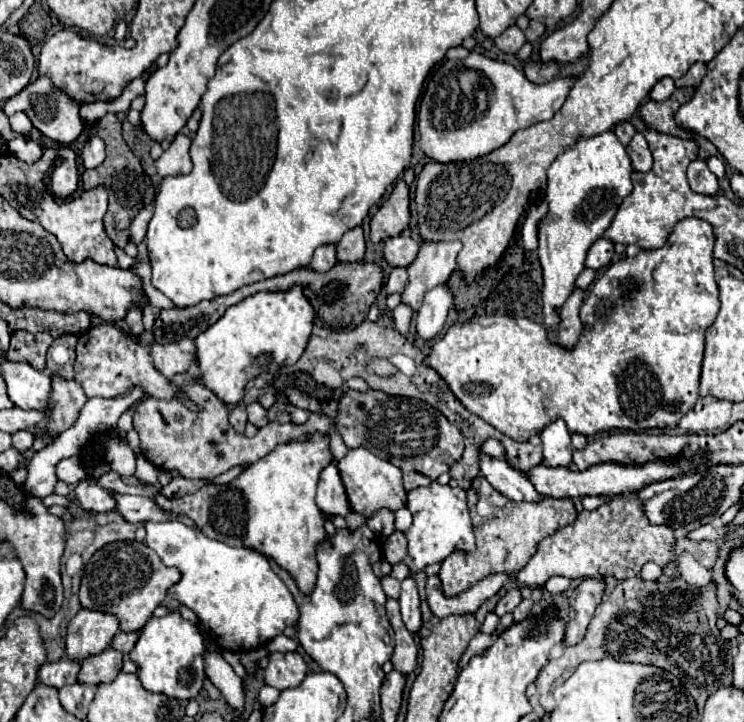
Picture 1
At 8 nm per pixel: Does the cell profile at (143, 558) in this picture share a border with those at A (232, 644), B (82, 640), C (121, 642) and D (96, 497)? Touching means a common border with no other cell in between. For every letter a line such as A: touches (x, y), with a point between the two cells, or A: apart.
A: touches (164, 564)
B: touches (105, 612)
C: touches (129, 631)
D: apart

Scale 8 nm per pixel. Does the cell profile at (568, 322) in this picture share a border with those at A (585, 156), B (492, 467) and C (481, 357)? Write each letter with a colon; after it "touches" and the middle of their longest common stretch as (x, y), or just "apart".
A: touches (559, 315)
B: apart
C: touches (581, 323)

